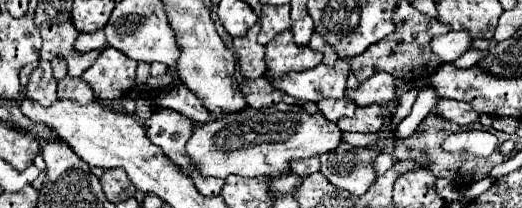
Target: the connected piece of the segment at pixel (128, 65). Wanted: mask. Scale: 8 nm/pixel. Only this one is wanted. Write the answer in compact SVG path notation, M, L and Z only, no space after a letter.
M107 48L95 64L83 72L81 80L89 82L97 100L113 100L125 96L135 86L137 62L119 54L115 48Z

